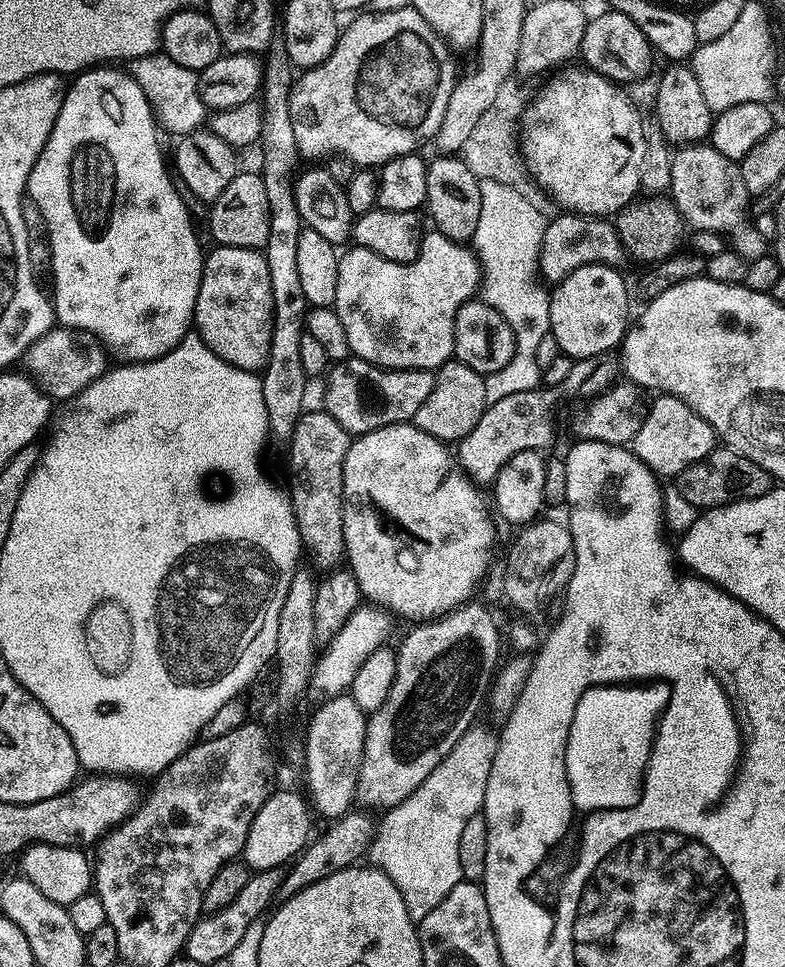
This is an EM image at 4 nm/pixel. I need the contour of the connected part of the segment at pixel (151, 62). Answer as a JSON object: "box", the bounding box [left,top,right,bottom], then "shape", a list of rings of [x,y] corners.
{"box":[128,52,208,136],"shape":[[[155,52],[129,63],[128,71],[142,87],[152,106],[157,123],[173,136],[197,131],[208,116],[208,107],[200,94],[199,73],[188,67],[179,66],[163,52]]]}

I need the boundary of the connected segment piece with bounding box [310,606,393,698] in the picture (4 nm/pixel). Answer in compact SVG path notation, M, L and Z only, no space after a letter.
M361 606L355 608L346 618L346 622L337 632L327 637L325 646L317 655L316 666L312 669L311 691L321 692L321 697L338 696L347 693L354 682L354 674L377 652L379 648L385 647L389 643L388 635L392 632L393 617L383 608L377 606Z

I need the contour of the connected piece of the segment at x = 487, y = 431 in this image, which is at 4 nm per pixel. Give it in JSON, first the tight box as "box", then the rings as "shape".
{"box":[458,390,557,486],"shape":[[[537,390],[522,394],[509,394],[485,408],[478,426],[470,430],[459,442],[458,464],[465,476],[476,486],[491,486],[498,478],[498,470],[522,450],[544,450],[552,440],[552,403],[557,394],[552,390]]]}

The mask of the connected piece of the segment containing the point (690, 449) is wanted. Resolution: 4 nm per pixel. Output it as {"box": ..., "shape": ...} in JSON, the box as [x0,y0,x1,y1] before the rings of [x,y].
{"box":[630,394,718,478],"shape":[[[660,394],[657,400],[647,405],[644,420],[640,424],[638,434],[632,439],[630,445],[636,457],[651,470],[657,477],[675,478],[679,476],[686,466],[694,466],[706,454],[710,454],[718,446],[718,437],[700,415],[686,402],[682,402],[677,396]]]}

